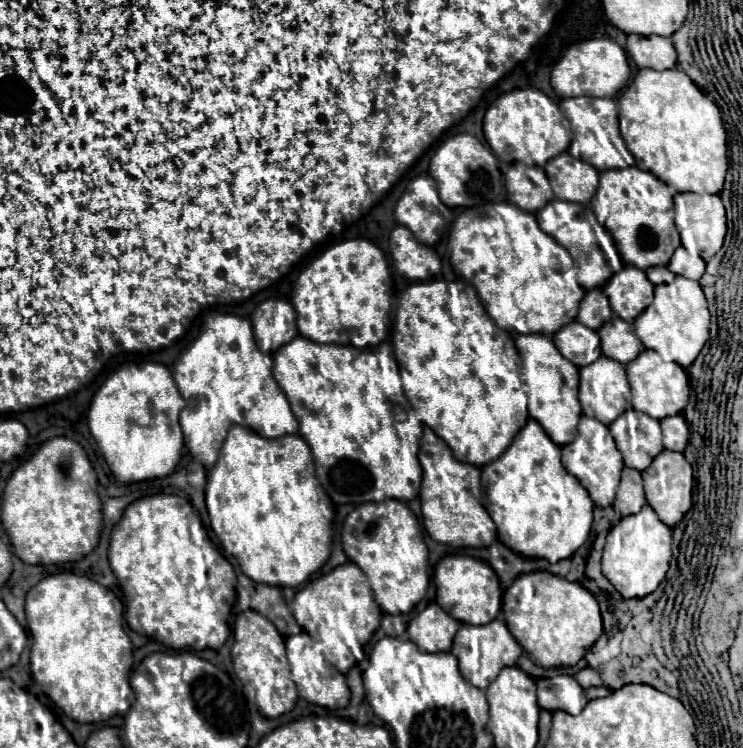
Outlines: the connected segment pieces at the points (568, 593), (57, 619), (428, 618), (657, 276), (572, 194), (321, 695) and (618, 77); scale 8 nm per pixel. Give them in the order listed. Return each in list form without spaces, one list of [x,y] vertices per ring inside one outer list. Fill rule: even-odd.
[[[534,571],[518,576],[514,580],[514,584],[504,592],[502,610],[504,610],[504,618],[506,618],[510,634],[514,634],[518,644],[528,652],[530,660],[542,668],[574,666],[604,631],[600,607],[596,598],[580,584],[568,582],[566,578],[554,576],[548,571]]]
[[[72,572],[46,576],[26,594],[26,620],[31,639],[32,678],[70,720],[92,724],[128,712],[134,702],[134,692],[128,682],[132,668],[132,642],[124,632],[124,606],[112,590]]]
[[[432,602],[408,624],[406,632],[422,652],[450,652],[458,626],[458,620]]]
[[[654,266],[654,268],[650,268],[650,270],[646,270],[646,276],[650,278],[650,282],[654,282],[654,284],[670,284],[674,278],[676,278],[676,274],[672,274],[668,268],[664,268],[664,266]]]
[[[562,152],[560,156],[552,158],[546,166],[546,176],[550,180],[550,186],[556,194],[558,200],[568,200],[568,202],[578,202],[578,204],[588,204],[598,188],[598,170],[582,160],[576,160],[572,158],[568,152]]]
[[[302,632],[302,634],[296,634],[294,638],[286,638],[286,652],[288,652],[288,662],[290,662],[290,674],[298,688],[300,698],[312,704],[330,708],[330,710],[348,706],[350,690],[346,686],[346,680],[338,670],[334,670],[334,666],[330,666],[330,662],[326,662],[320,642],[310,638],[310,634]]]
[[[592,38],[592,40],[584,40],[578,42],[574,46],[570,46],[566,50],[566,54],[556,62],[554,66],[554,82],[550,76],[550,84],[554,88],[554,92],[560,98],[568,98],[568,96],[592,96],[592,98],[616,98],[616,94],[624,88],[624,84],[630,78],[630,66],[628,66],[628,58],[626,52],[612,40],[608,38]]]

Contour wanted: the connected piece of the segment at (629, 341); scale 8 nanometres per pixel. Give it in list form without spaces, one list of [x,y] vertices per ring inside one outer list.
[[[618,316],[606,322],[598,330],[598,336],[602,344],[602,354],[622,364],[628,364],[630,360],[634,360],[644,348],[634,332],[634,326]]]

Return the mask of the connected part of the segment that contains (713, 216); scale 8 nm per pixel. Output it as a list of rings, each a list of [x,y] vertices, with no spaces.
[[[692,192],[676,194],[674,196],[674,214],[676,214],[676,228],[680,232],[682,246],[686,250],[690,250],[690,246],[692,246],[698,256],[708,260],[722,248],[726,236],[726,211],[720,196],[692,194]]]

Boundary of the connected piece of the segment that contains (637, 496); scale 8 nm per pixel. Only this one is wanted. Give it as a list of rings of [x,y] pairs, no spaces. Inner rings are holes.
[[[624,468],[622,470],[622,480],[620,480],[620,486],[617,490],[613,509],[620,518],[636,514],[646,504],[642,478],[640,478],[638,470]]]

